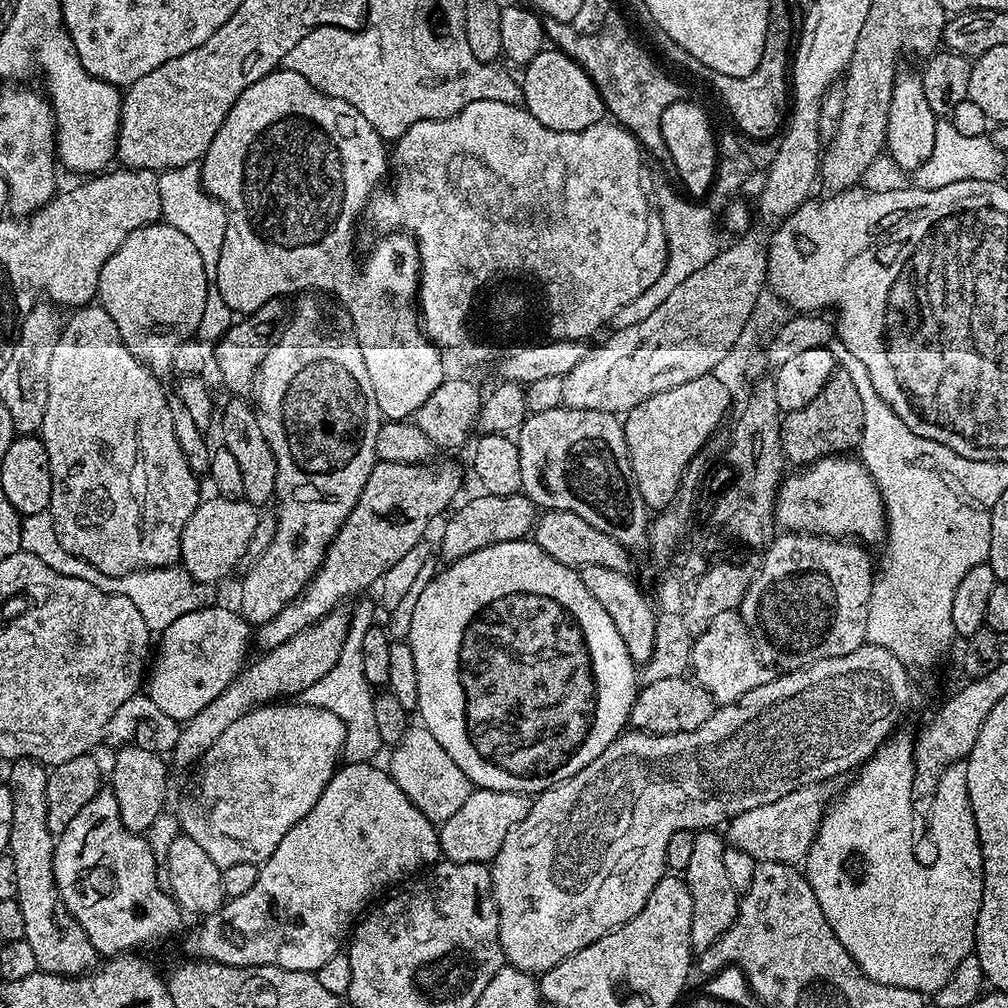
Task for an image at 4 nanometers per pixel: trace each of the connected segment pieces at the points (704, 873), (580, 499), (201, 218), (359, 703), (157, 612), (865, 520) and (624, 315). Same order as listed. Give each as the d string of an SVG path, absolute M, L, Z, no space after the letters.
M700 830L694 838L694 850L686 870L682 874L683 880L688 883L690 898L694 902L694 914L690 918L690 938L693 949L709 948L734 922L734 918L740 909L740 896L730 883L726 875L726 866L722 862L726 840L716 830Z
M563 406L554 410L533 412L524 421L515 437L518 457L521 458L522 492L541 509L566 510L586 518L594 530L610 534L624 548L635 550L649 543L650 509L637 490L628 457L623 423L613 413L602 410L574 410Z
M199 163L168 168L159 173L159 177L158 194L162 198L160 214L163 223L182 230L182 234L190 238L190 243L198 249L198 255L202 258L202 270L206 270L206 310L202 310L202 322L198 322L195 339L211 345L220 340L234 322L230 306L226 306L226 302L222 302L222 294L218 294L218 254L222 254L222 242L226 238L228 211L223 204L205 193Z
M358 605L351 617L348 636L345 638L337 664L302 695L303 703L313 704L315 708L325 708L344 723L346 738L342 756L349 764L367 764L375 761L377 759L375 756L382 751L378 738L378 726L374 722L374 702L372 701L374 688L366 682L366 673L362 670L362 638L366 638L366 630L373 627L373 624L371 606Z
M48 512L30 514L21 519L20 551L34 554L34 558L42 558L42 562L46 562L46 566L50 566L50 570L54 570L58 574L66 574L70 578L82 578L82 582L90 582L103 592L130 598L130 602L134 602L138 614L142 614L148 631L152 634L164 632L166 626L170 626L170 622L182 618L182 614L190 614L190 610L207 608L213 603L213 585L198 583L189 572L185 572L180 566L146 568L140 572L126 573L125 576L120 577L108 577L106 574L100 573L90 562L84 561L81 557L75 557L74 554L67 553L62 548L62 542L58 542L58 534L54 530L52 515Z
M848 454L827 456L818 462L801 467L793 474L785 475L780 482L780 492L776 496L776 523L781 529L792 534L811 534L829 538L851 538L865 545L879 545L886 536L884 500L867 466Z
M660 188L654 192L654 204L659 211L660 220L664 223L664 238L668 243L668 264L664 267L658 282L654 282L654 286L650 286L646 294L638 294L638 298L634 298L630 306L622 306L622 310L618 310L614 321L616 328L634 326L642 322L642 318L654 314L654 310L658 310L658 306L666 302L666 297L681 282L686 282L686 278L690 278L694 270L702 270L702 266L706 266L706 262L710 262L721 250L720 232L716 229L717 213L715 216L704 202L685 198L679 191L677 192L672 188Z

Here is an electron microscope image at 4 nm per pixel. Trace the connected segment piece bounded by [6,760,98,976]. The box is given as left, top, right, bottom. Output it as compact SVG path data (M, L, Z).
M18 760L9 768L12 769L8 772L6 787L12 791L14 798L14 824L10 829L7 855L11 856L14 862L14 871L18 878L15 899L18 906L22 906L24 925L26 925L24 940L30 946L30 950L34 950L34 962L39 971L59 976L82 976L97 967L98 953L94 950L90 938L86 938L86 930L82 930L82 926L78 926L76 919L66 910L58 894L58 886L54 882L56 836L46 822L46 782L49 769L34 760Z

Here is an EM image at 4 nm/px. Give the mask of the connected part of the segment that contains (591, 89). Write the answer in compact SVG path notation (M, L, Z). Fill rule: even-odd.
M539 52L523 69L522 104L542 126L559 132L581 132L605 119L606 109L594 82L565 52Z

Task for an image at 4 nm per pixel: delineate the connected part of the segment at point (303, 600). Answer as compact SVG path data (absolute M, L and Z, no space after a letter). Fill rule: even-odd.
M379 461L375 465L357 504L328 545L322 566L304 588L302 595L288 603L270 622L255 627L253 631L255 649L257 647L261 653L269 652L298 633L304 632L305 629L317 625L333 610L339 609L344 600L381 581L388 569L410 552L417 543L423 541L428 526L451 504L462 482L462 472L456 465L450 462L440 462L435 467L434 465L430 462L410 464L384 461Z

